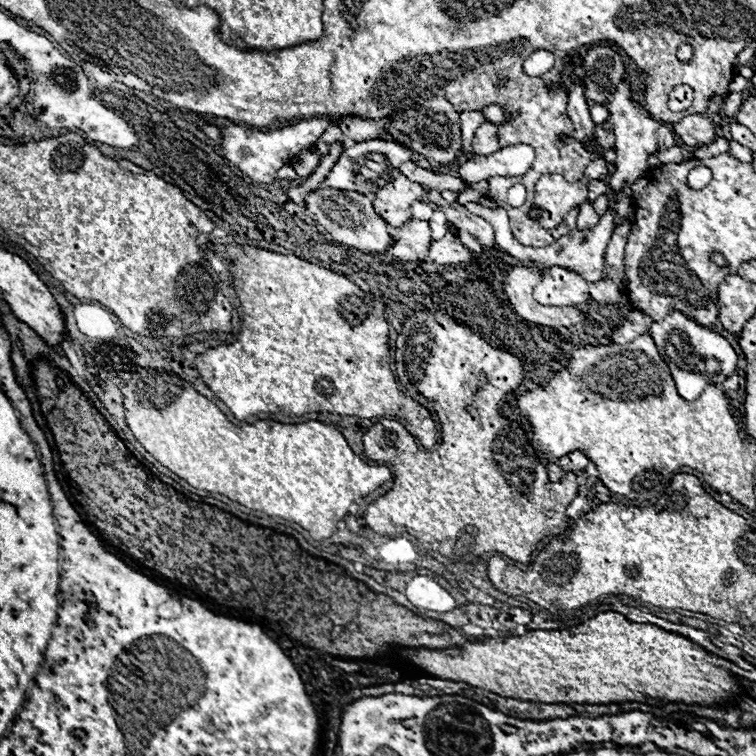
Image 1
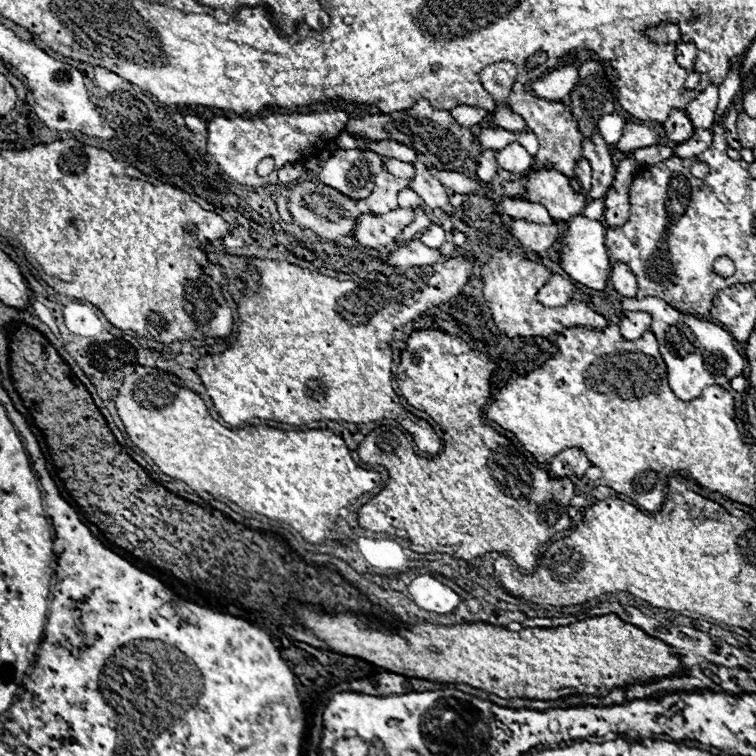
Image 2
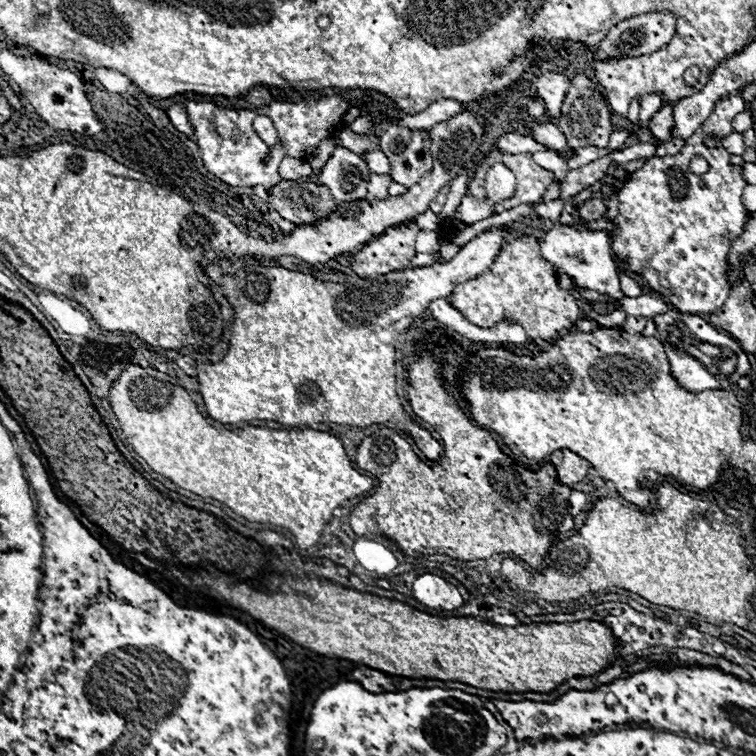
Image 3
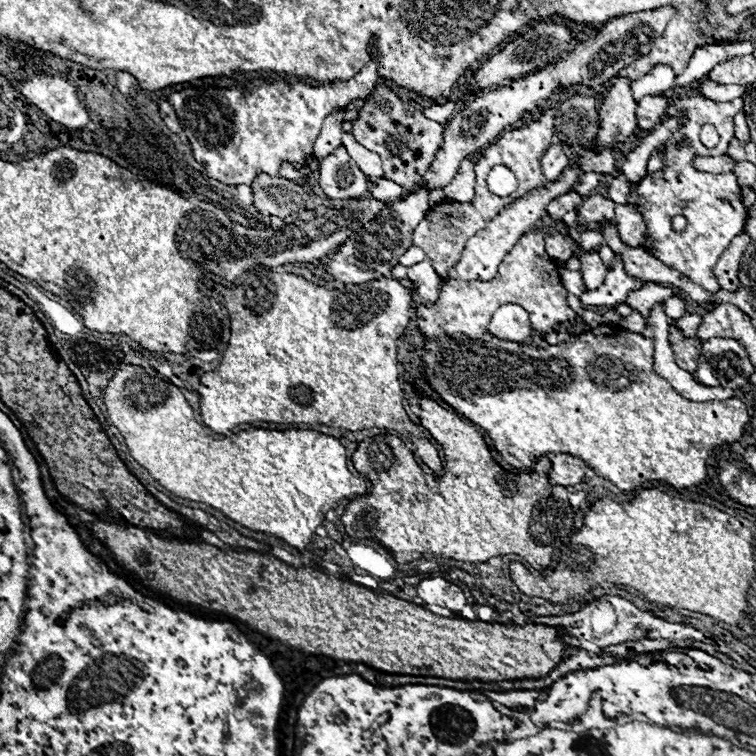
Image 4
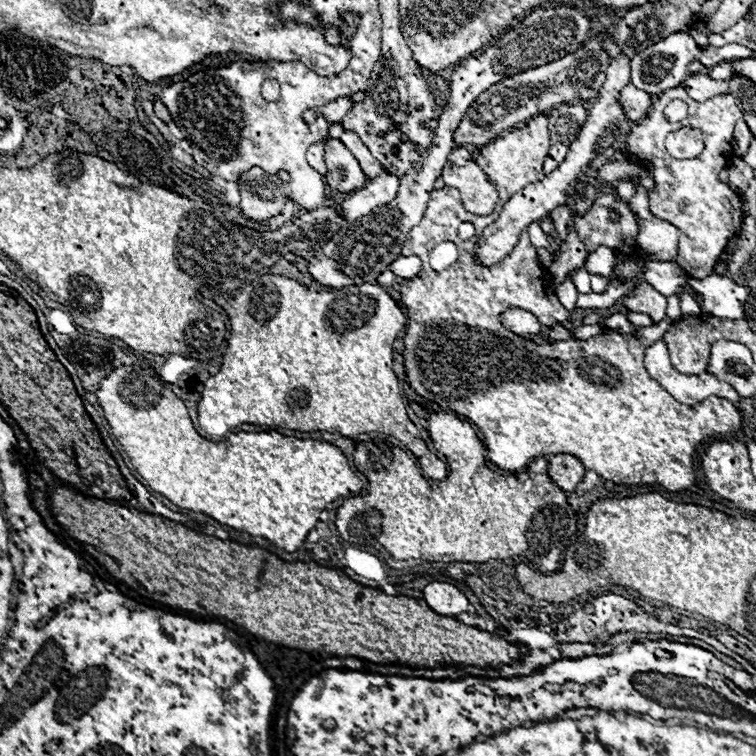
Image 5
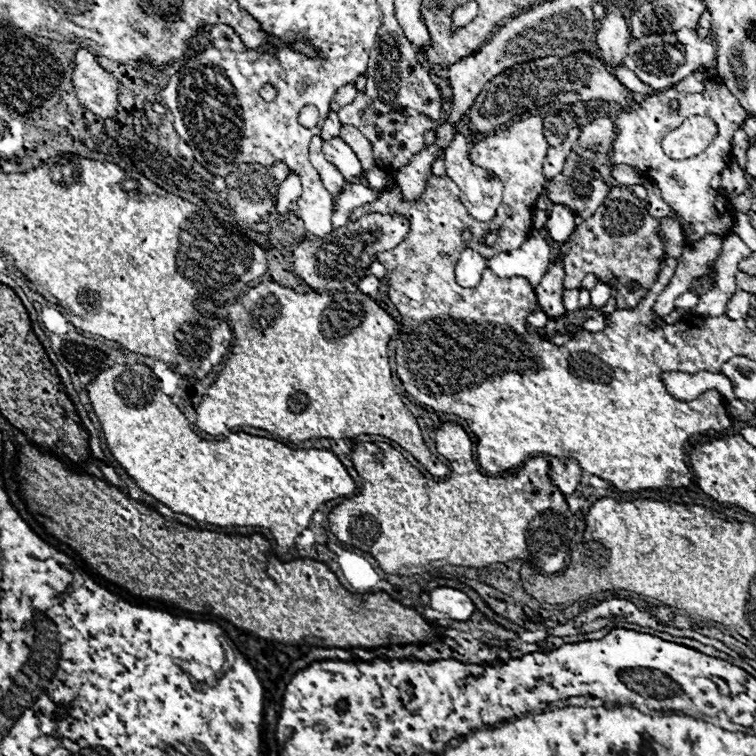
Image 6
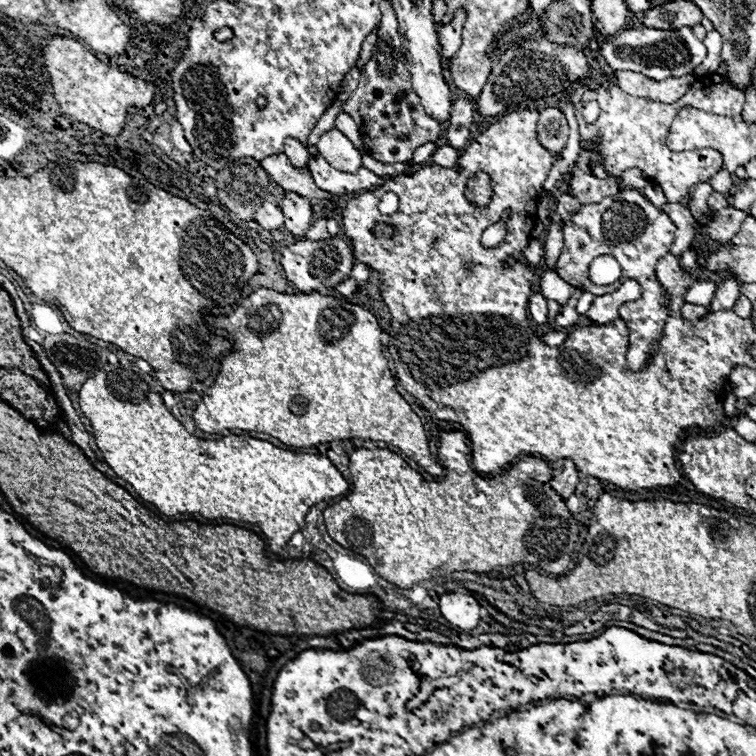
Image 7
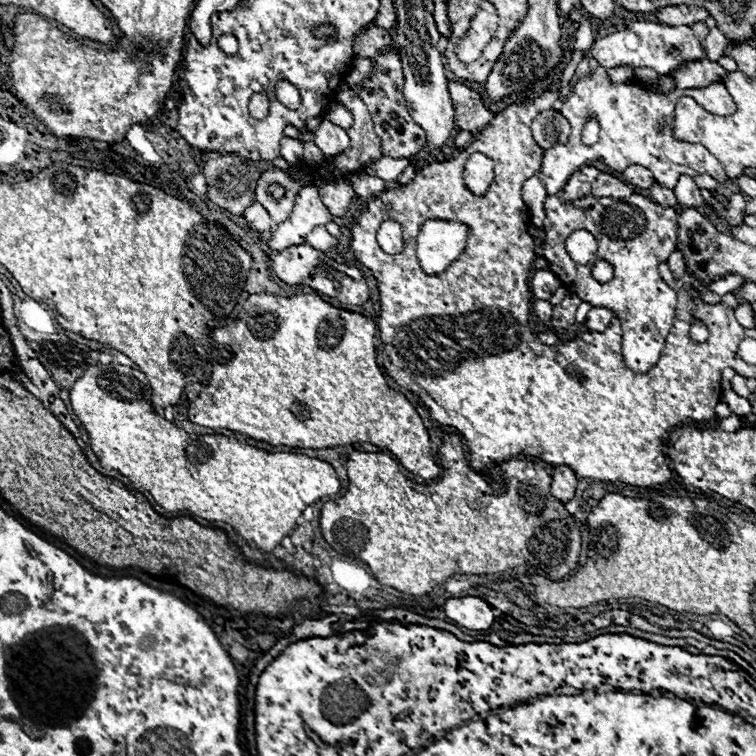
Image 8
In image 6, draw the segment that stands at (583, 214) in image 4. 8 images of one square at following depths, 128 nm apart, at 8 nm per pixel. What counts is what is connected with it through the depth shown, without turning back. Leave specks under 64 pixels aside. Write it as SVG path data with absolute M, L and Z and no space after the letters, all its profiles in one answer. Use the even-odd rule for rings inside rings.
M626 190L626 202L610 200L598 208L590 220L586 220L578 230L562 244L564 258L564 288L574 290L580 288L586 274L596 274L600 280L608 280L608 274L614 272L620 278L620 310L622 308L636 308L636 304L646 296L650 286L656 282L660 272L660 262L664 258L664 244L656 234L658 220L648 214L644 204ZM630 282L638 282L640 290L624 292Z

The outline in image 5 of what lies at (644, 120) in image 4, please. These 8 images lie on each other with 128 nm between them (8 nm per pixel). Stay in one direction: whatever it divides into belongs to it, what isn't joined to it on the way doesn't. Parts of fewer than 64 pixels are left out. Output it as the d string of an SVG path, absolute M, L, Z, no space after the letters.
M628 86L628 88L622 90L620 102L622 102L624 110L628 112L626 116L632 122L640 122L650 112L650 108L652 108L652 96L648 92L636 90L634 86Z

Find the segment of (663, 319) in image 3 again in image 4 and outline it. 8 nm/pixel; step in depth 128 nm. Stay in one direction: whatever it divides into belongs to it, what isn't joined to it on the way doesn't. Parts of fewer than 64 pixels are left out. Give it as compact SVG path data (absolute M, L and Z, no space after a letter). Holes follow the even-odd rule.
M684 314L680 320L672 320L672 322L676 322L676 326L682 330L686 338L694 338L702 324L702 318L698 314ZM710 338L702 344L698 356L698 368L692 376L698 376L698 382L704 386L722 386L722 388L742 388L748 384L754 366L748 358L748 352L730 338Z

